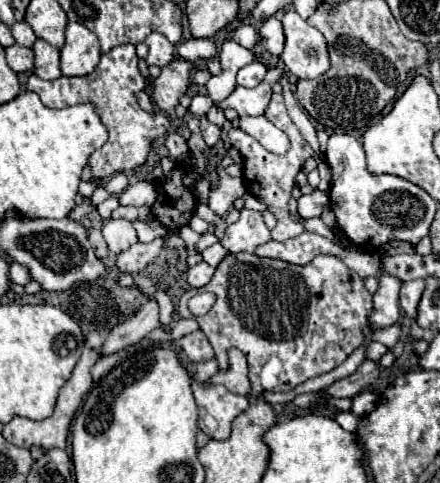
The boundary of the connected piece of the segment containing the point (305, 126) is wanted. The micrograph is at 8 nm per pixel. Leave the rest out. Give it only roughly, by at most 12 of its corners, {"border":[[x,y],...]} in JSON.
{"border":[[285,78],[286,109],[294,125],[314,149],[314,159],[324,161],[324,153],[318,147],[316,129],[310,123],[306,109],[296,101]]}

